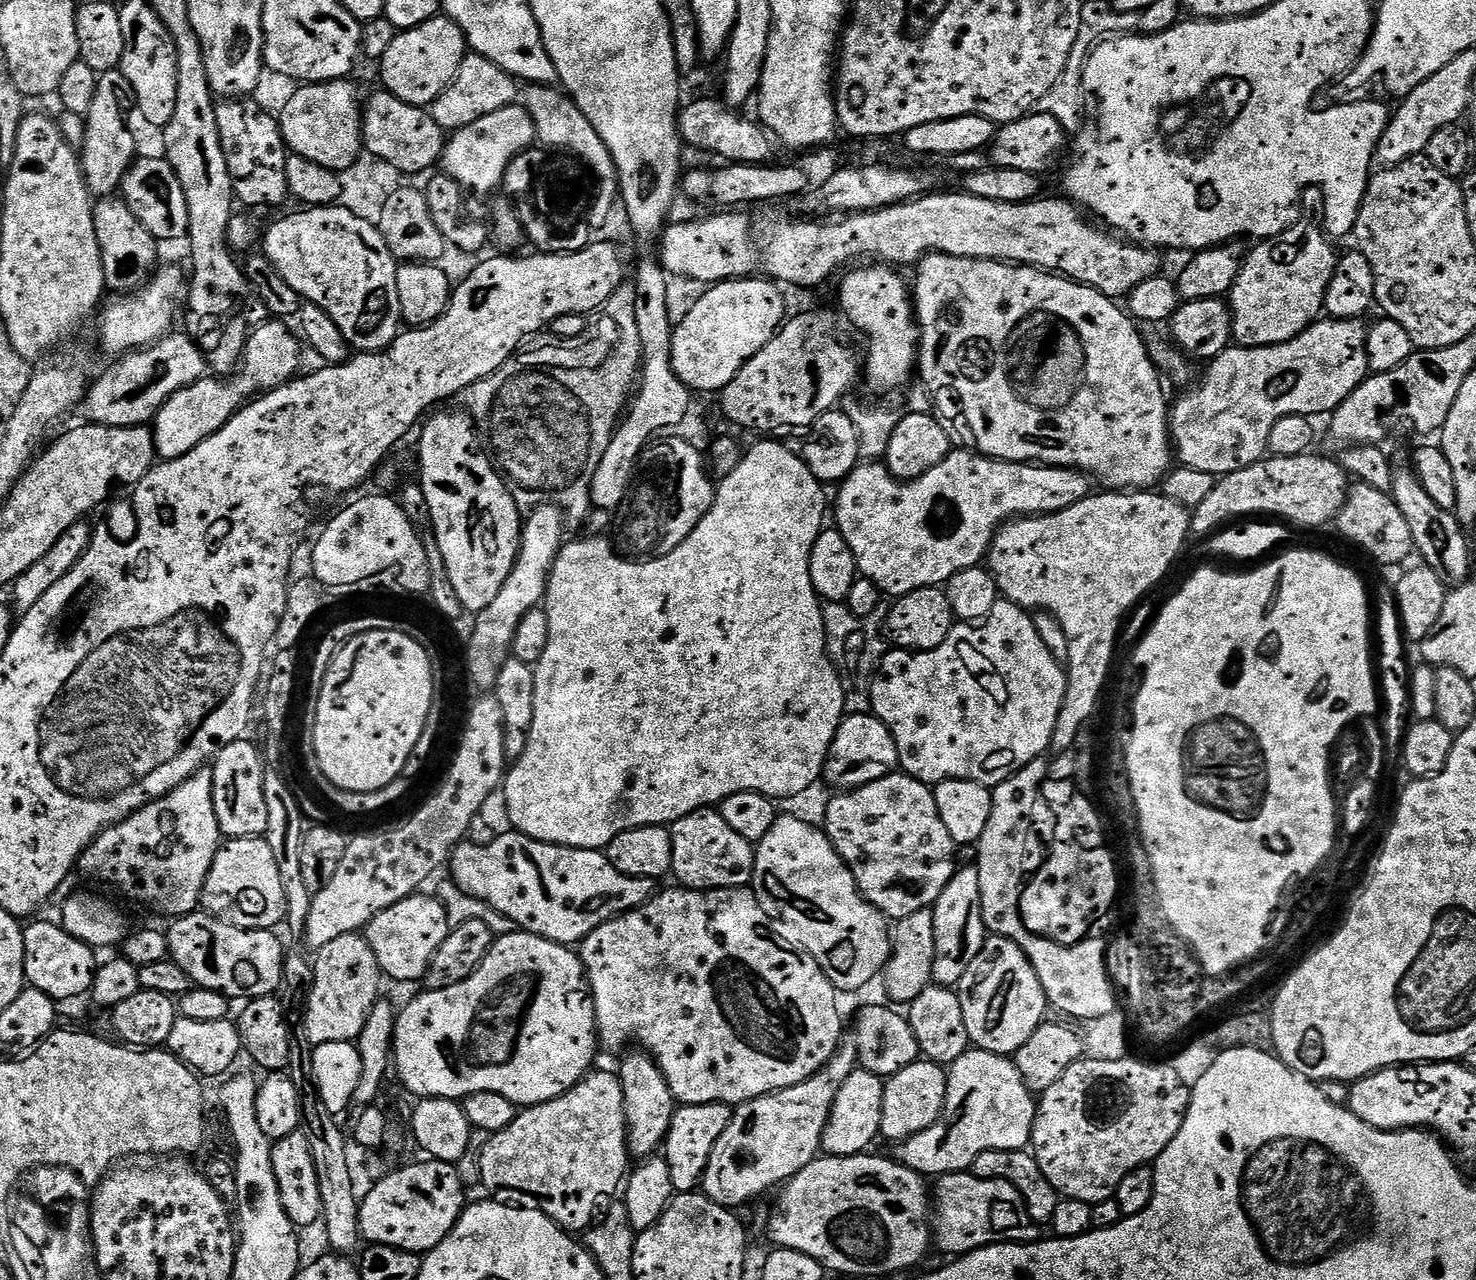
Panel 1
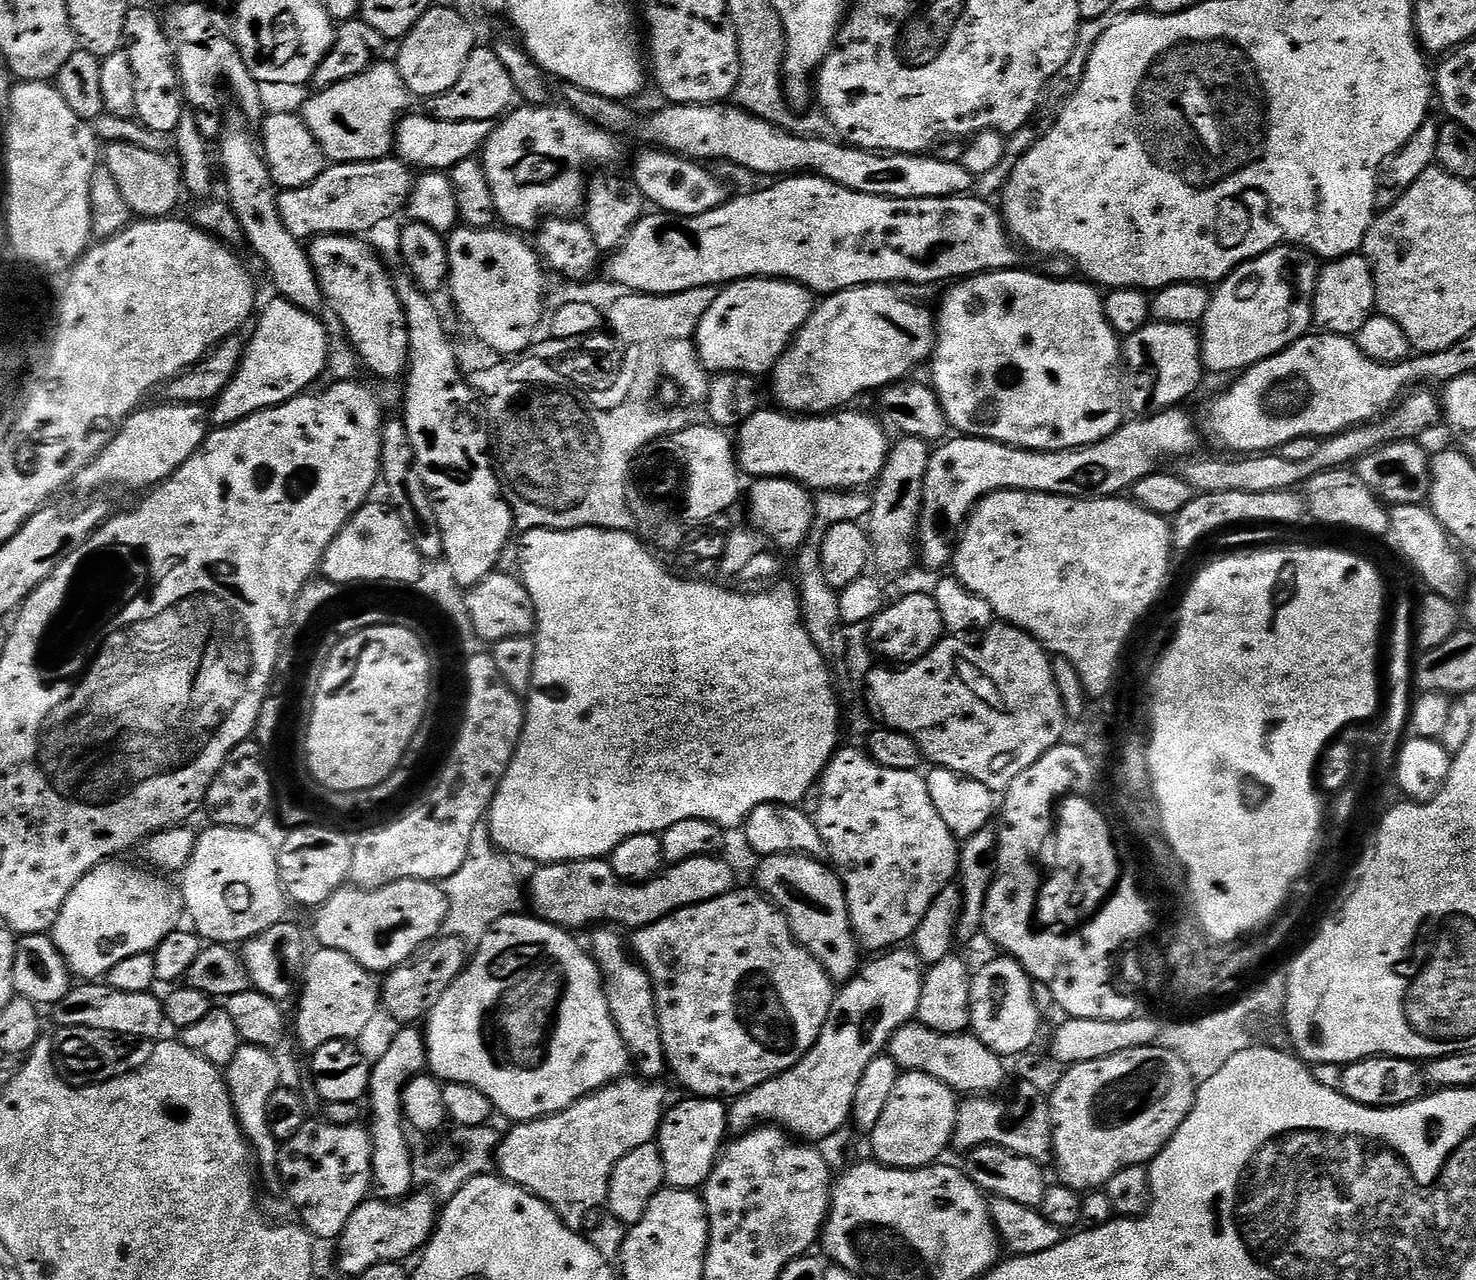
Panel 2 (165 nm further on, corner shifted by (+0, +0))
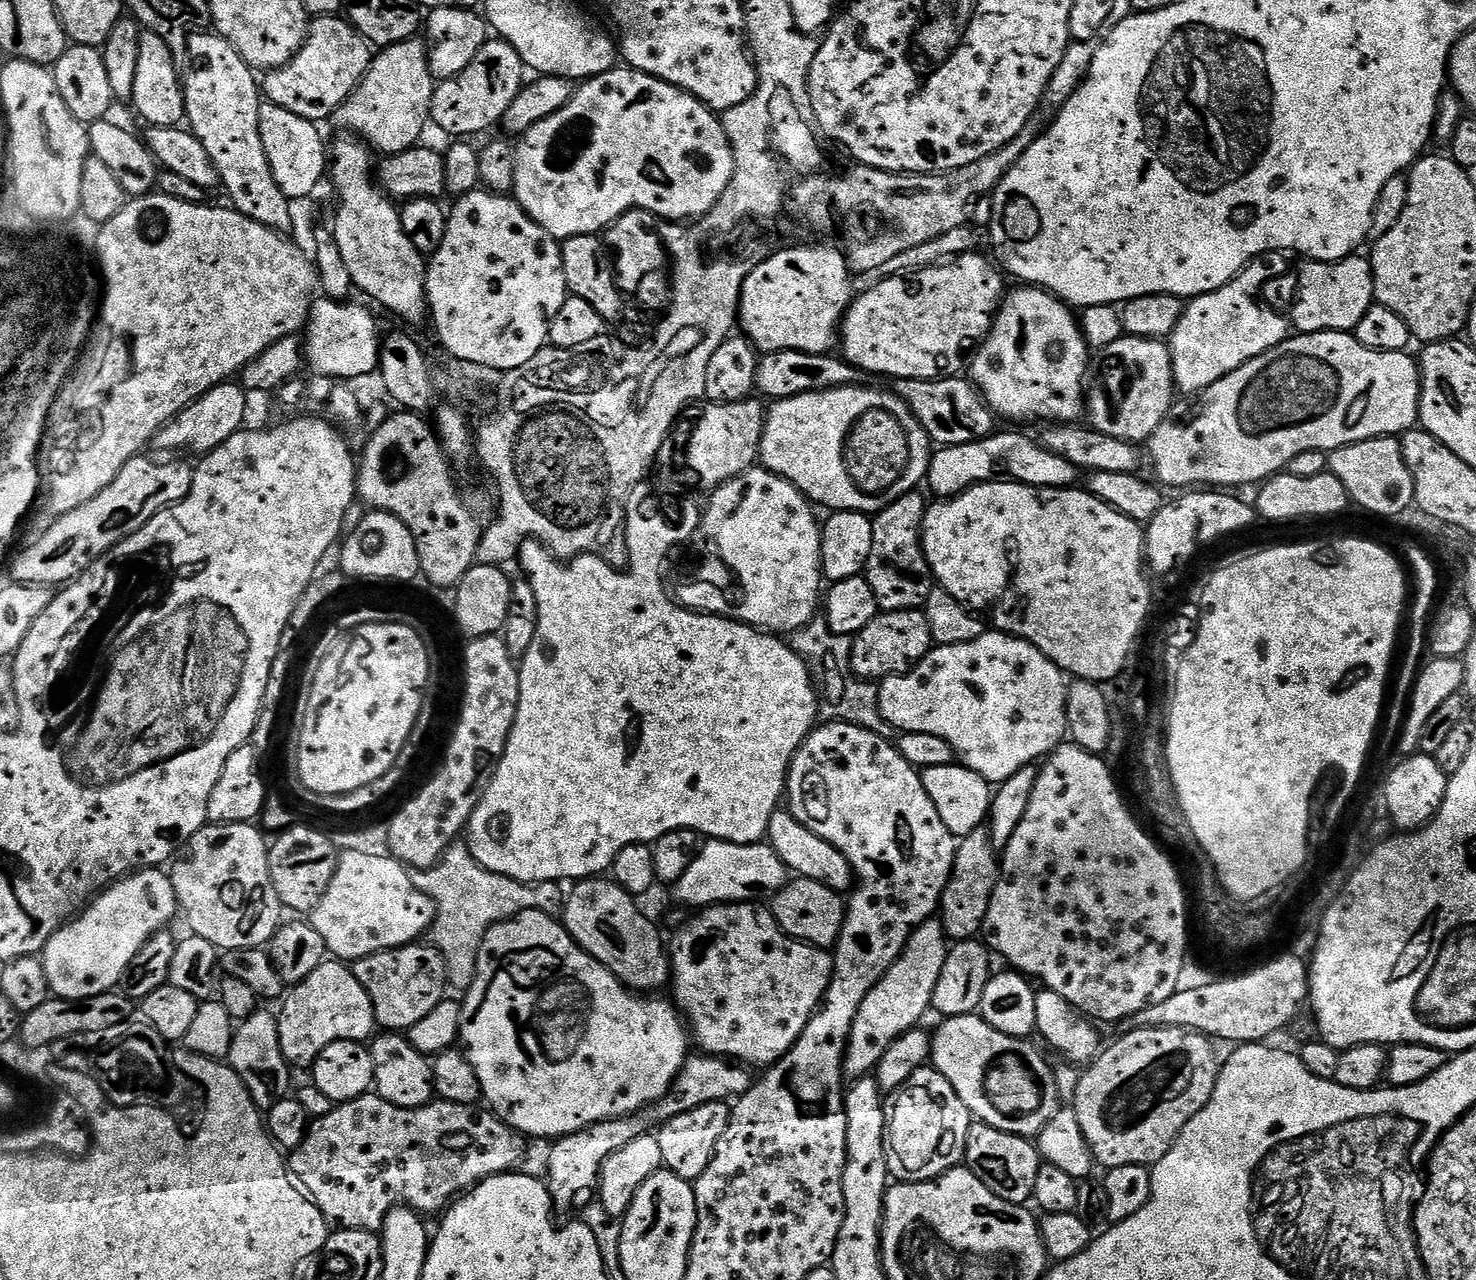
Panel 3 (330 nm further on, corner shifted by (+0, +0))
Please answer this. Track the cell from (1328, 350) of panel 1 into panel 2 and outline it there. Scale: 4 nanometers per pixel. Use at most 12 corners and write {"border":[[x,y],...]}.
{"border":[[1177,406],[1107,440],[1029,452],[975,436],[932,453],[919,559],[947,569],[992,492],[1116,498],[1199,449]]}

